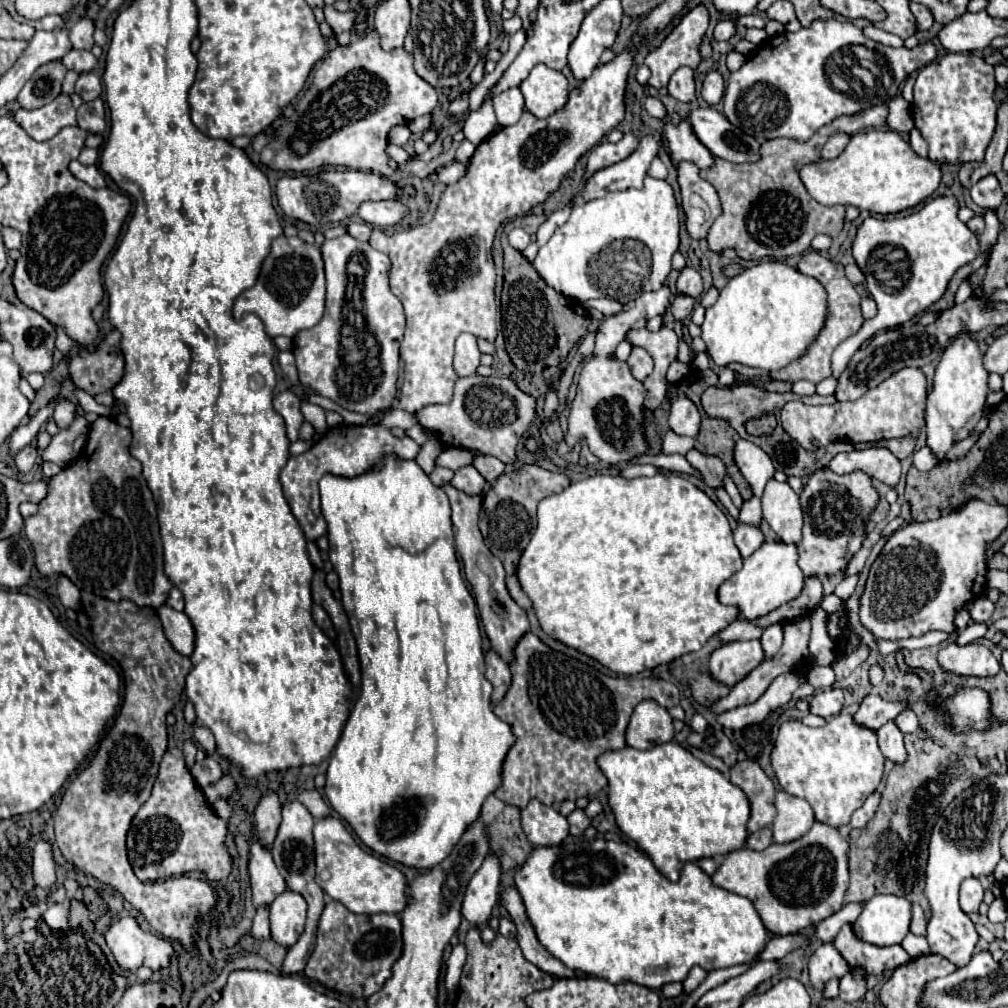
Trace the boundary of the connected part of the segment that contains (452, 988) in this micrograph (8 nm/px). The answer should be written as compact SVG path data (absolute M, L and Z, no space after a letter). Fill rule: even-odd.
M458 944L454 946L448 962L446 962L446 974L444 974L444 986L446 986L446 992L452 994L456 992L458 988L458 980L460 980L460 974L462 974L462 966L466 962L466 950L464 950L464 944Z

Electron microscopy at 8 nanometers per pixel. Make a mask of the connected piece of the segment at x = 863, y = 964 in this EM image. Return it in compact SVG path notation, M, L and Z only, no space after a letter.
M842 926L840 934L834 940L836 950L848 962L850 968L866 968L868 974L882 974L886 970L894 970L910 960L906 950L900 944L878 948L874 944L866 944L858 940L852 932L852 926Z

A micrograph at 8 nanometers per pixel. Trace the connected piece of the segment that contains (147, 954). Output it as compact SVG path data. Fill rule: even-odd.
M130 916L126 918L120 918L118 922L114 922L108 932L106 932L106 944L108 948L112 950L114 954L114 960L118 962L118 966L122 970L138 970L140 966L148 966L150 970L160 970L160 968L166 968L170 964L170 958L174 954L174 948L170 944L170 940L166 940L164 936L156 936L152 932L144 932L138 922Z

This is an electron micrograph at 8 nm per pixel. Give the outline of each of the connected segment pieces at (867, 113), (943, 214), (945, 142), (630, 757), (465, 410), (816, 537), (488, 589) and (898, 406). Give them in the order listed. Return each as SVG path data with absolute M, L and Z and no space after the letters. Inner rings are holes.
M878 104L878 106L872 106L870 110L860 110L858 114L840 116L840 118L832 120L828 126L820 128L808 142L796 142L790 138L768 140L760 148L760 160L758 162L732 164L732 162L726 162L722 158L714 158L714 166L700 170L700 176L716 188L716 192L720 196L720 204L722 204L722 214L714 220L714 224L708 230L708 236L706 236L708 248L716 254L722 254L726 248L732 248L740 260L752 260L752 262L760 262L764 258L786 260L790 256L800 256L800 254L808 252L810 242L816 234L826 234L830 238L836 238L844 226L844 210L846 208L844 206L822 206L814 198L810 198L810 194L806 192L806 188L798 176L798 170L804 164L816 162L820 158L820 150L832 134L836 134L836 132L854 134L854 132L864 130L864 128L886 126L886 114L888 114L886 104Z
M936 196L920 212L898 216L892 220L880 220L868 216L856 232L852 242L852 256L858 268L864 272L866 290L878 304L878 314L862 324L862 328L842 342L832 354L832 376L838 378L848 366L854 352L864 340L872 338L878 330L900 326L914 316L922 314L928 306L938 302L948 288L954 272L972 262L980 254L978 236L958 218L958 200L954 196Z
M946 54L942 60L928 64L920 70L914 84L914 126L928 142L928 158L938 164L964 164L964 162L982 162L984 152L996 130L996 110L994 102L994 66L986 64L976 54Z
M676 740L652 746L650 750L636 750L632 746L624 746L622 750L608 750L600 754L596 762L608 778L608 804L614 812L618 828L640 846L640 850L654 862L656 870L670 882L680 878L680 868L684 862L696 862L704 856L728 854L746 844L746 822L750 818L750 804L746 794L724 774L708 768L702 760L692 756Z
M472 374L458 378L450 404L426 406L416 414L416 418L424 428L436 432L446 446L462 446L466 450L476 448L482 454L500 458L504 464L512 464L516 456L516 444L536 416L534 406L536 400L530 394L518 390L510 378L484 378Z
M830 468L816 470L800 494L800 504L804 508L804 528L802 542L798 544L798 566L804 576L818 574L818 578L826 578L846 570L848 562L866 540L866 522L878 504L878 492L872 486L872 478L862 470L844 476L834 474ZM856 538L858 548L850 550L848 546Z
M452 484L442 486L442 490L450 498L452 524L454 524L454 532L456 532L456 552L462 558L466 580L470 582L472 592L476 596L476 604L478 604L480 620L484 624L484 632L486 632L486 636L492 644L492 650L506 664L510 664L514 660L514 646L518 644L518 638L522 638L522 634L526 634L530 628L528 628L526 612L512 600L512 596L506 590L502 562L484 546L482 534L478 530L478 516L480 516L482 496L480 494L474 494L474 496L472 494L462 494L462 490L456 490Z
M902 368L876 388L870 388L854 402L834 402L830 406L808 406L804 402L788 402L782 408L784 430L806 450L818 450L830 442L876 442L884 438L918 438L924 428L926 376L920 368Z

